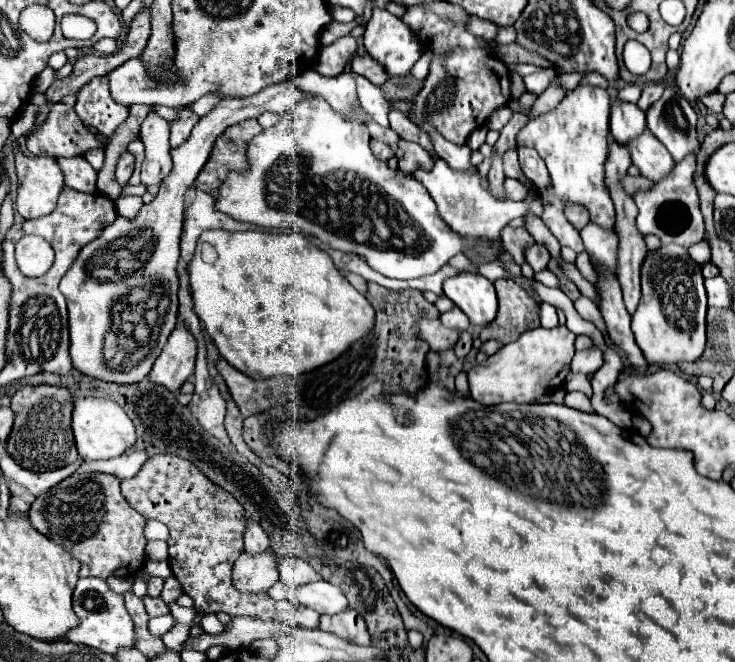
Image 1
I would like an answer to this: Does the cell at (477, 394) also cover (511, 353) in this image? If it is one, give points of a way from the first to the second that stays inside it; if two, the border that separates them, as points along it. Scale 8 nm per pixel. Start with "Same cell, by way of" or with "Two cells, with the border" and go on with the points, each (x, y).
Same cell, by way of (489, 372)

